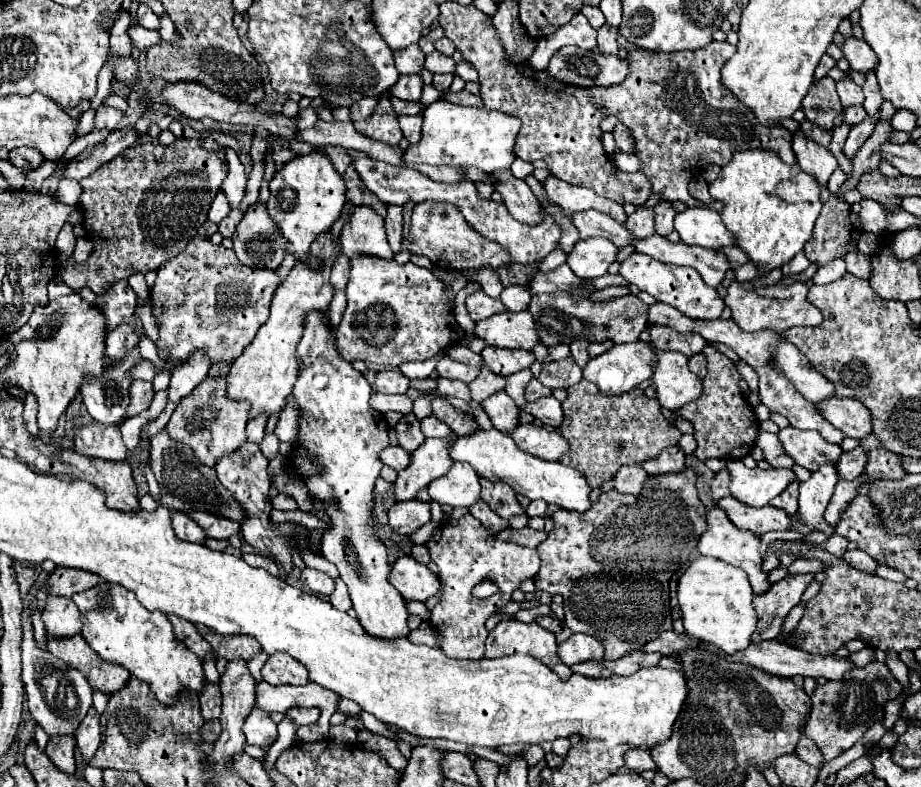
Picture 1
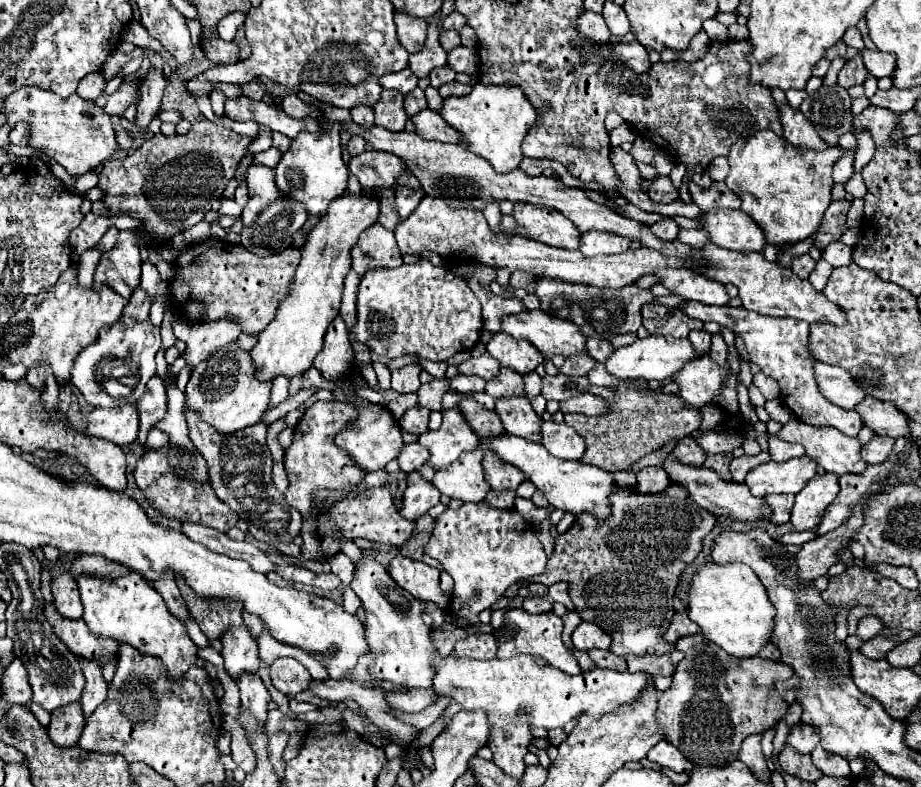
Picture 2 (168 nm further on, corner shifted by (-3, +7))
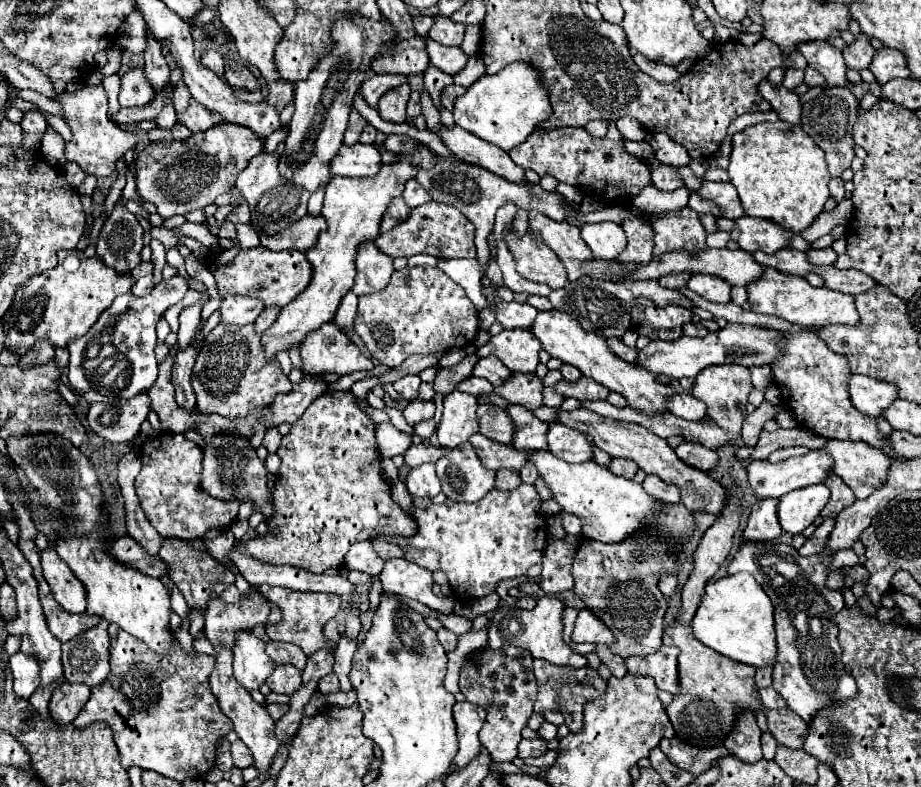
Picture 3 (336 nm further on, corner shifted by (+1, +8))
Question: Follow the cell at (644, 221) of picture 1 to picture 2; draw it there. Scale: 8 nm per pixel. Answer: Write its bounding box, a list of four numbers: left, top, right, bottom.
[647,176,679,204]

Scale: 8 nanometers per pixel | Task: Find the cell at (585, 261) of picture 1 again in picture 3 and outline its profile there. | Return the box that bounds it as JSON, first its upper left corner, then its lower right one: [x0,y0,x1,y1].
[581,223,625,259]

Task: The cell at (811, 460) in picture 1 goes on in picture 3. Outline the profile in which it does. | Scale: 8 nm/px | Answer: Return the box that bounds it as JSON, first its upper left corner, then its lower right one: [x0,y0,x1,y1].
[821,439,891,499]

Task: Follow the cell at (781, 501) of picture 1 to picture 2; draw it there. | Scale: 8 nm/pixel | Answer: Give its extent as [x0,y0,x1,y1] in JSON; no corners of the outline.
[765,496,795,524]

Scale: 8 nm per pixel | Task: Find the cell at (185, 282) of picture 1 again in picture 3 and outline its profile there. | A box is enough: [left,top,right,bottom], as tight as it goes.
[207,245,311,307]

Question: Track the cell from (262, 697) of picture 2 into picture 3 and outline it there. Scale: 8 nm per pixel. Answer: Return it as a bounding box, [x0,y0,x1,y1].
[233,633,275,691]

